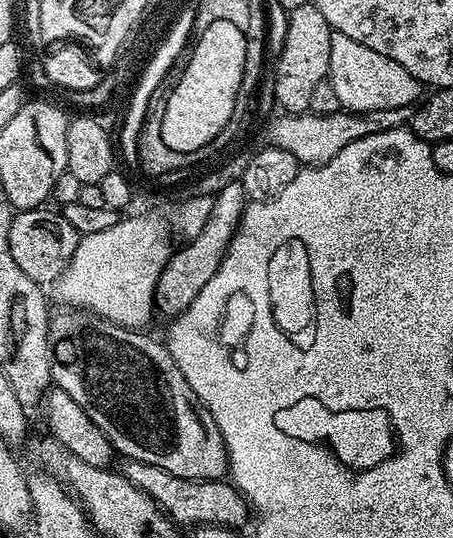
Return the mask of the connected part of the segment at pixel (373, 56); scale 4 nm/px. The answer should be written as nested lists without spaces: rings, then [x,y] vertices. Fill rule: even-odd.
[[[336,32],[331,36],[331,64],[327,80],[335,88],[335,96],[339,96],[342,107],[359,114],[383,108],[413,106],[422,97],[423,91],[423,83],[415,80],[415,76],[411,76],[403,64],[395,64],[391,56],[383,56],[351,40],[351,36]]]

